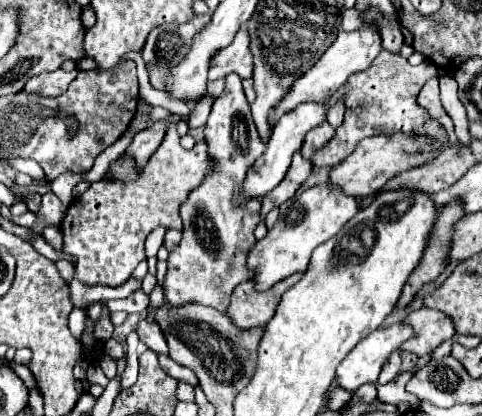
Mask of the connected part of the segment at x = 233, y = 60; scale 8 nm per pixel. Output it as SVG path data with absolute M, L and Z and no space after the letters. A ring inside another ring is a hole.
M242 26L238 34L234 36L232 44L226 48L220 48L214 58L210 58L208 68L208 80L220 80L226 78L230 72L238 72L244 80L252 78L253 56L248 48L248 30Z

